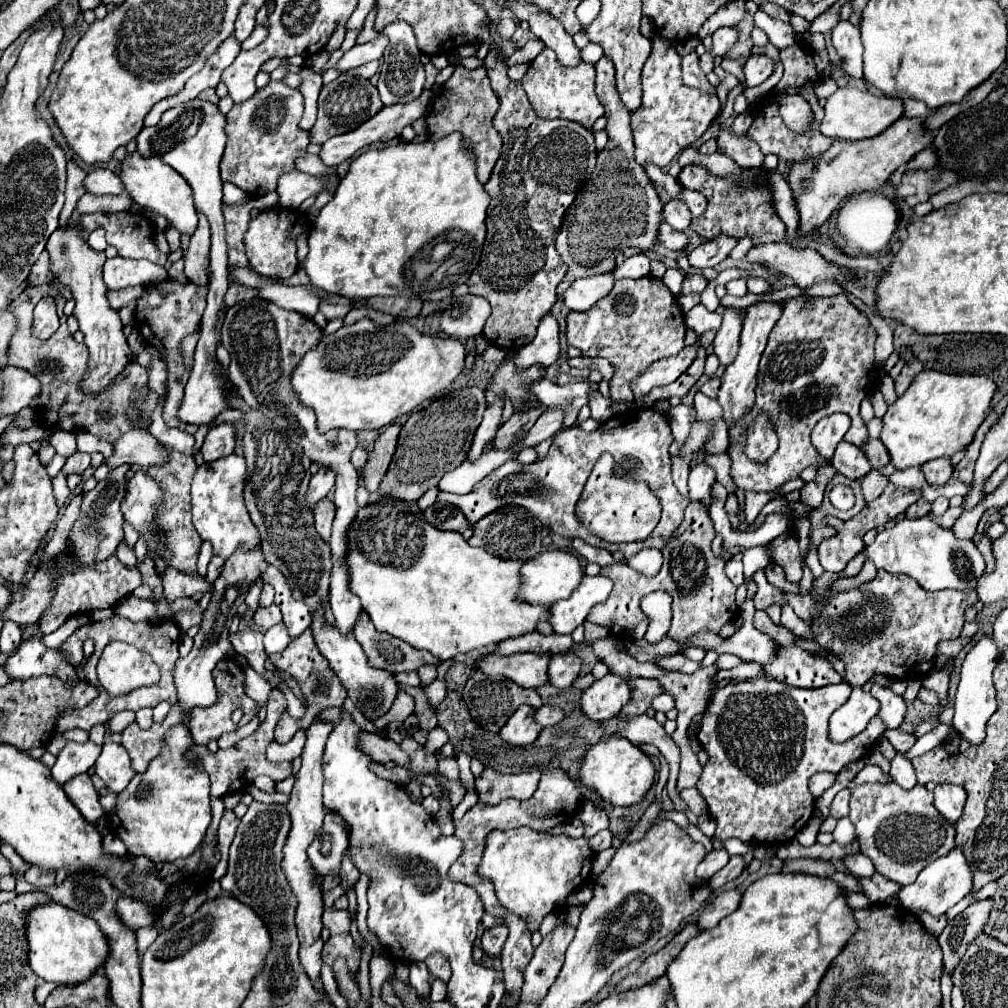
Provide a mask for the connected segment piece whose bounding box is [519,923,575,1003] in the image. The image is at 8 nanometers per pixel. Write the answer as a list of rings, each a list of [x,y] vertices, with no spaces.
[[[563,923],[555,927],[551,935],[543,937],[543,943],[539,947],[535,947],[535,955],[525,969],[525,983],[521,989],[519,1003],[523,1001],[537,1003],[545,997],[547,989],[553,985],[563,965],[565,951],[573,939],[573,933],[575,929]]]

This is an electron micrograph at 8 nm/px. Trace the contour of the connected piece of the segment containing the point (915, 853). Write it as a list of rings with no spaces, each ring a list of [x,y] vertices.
[[[897,783],[859,785],[851,791],[849,819],[855,825],[861,853],[875,863],[881,875],[899,885],[915,881],[923,867],[955,847],[953,823],[939,815],[933,805],[933,793],[921,785],[915,785],[911,791],[901,789]]]

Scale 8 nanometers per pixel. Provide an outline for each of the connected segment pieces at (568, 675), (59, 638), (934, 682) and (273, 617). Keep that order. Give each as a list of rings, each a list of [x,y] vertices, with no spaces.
[[[575,653],[553,657],[549,663],[549,681],[559,689],[567,689],[581,675],[581,659]]]
[[[87,614],[72,616],[53,633],[43,635],[41,641],[50,649],[58,649],[75,630],[89,622],[90,617]]]
[[[947,663],[941,671],[933,671],[933,675],[923,677],[923,687],[933,689],[939,695],[939,699],[945,699],[949,685],[949,671],[951,671],[951,663]]]
[[[269,605],[269,607],[259,607],[253,615],[253,621],[257,627],[261,629],[269,629],[271,625],[281,623],[281,611],[277,605]]]

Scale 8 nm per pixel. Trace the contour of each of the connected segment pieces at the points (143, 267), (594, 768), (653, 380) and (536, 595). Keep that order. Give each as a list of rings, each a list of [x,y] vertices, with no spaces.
[[[113,257],[105,261],[103,267],[103,279],[109,289],[125,289],[135,285],[153,285],[159,281],[165,281],[167,269],[159,267],[145,259],[127,259],[127,257]]]
[[[601,739],[595,743],[583,757],[583,765],[579,769],[581,783],[597,793],[607,803],[627,803],[619,807],[629,807],[635,803],[641,803],[647,795],[647,791],[653,787],[655,781],[655,767],[651,759],[637,747],[631,745],[627,739]]]
[[[695,343],[691,347],[685,347],[675,357],[665,357],[665,359],[659,359],[659,361],[651,363],[649,369],[641,377],[637,377],[637,381],[633,383],[635,401],[639,397],[647,395],[653,387],[661,387],[661,385],[673,383],[695,361],[697,351],[699,351],[699,343]]]
[[[549,549],[541,553],[539,557],[533,557],[521,567],[521,579],[523,587],[519,591],[519,599],[529,601],[529,603],[541,603],[541,605],[553,605],[559,599],[567,599],[581,583],[583,579],[583,567],[579,557],[575,557],[569,551],[561,549]]]

